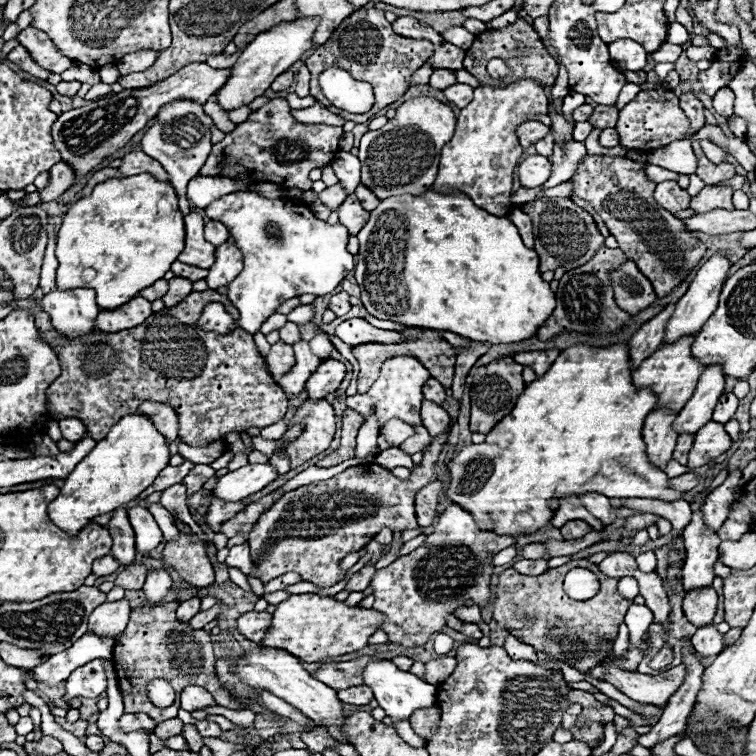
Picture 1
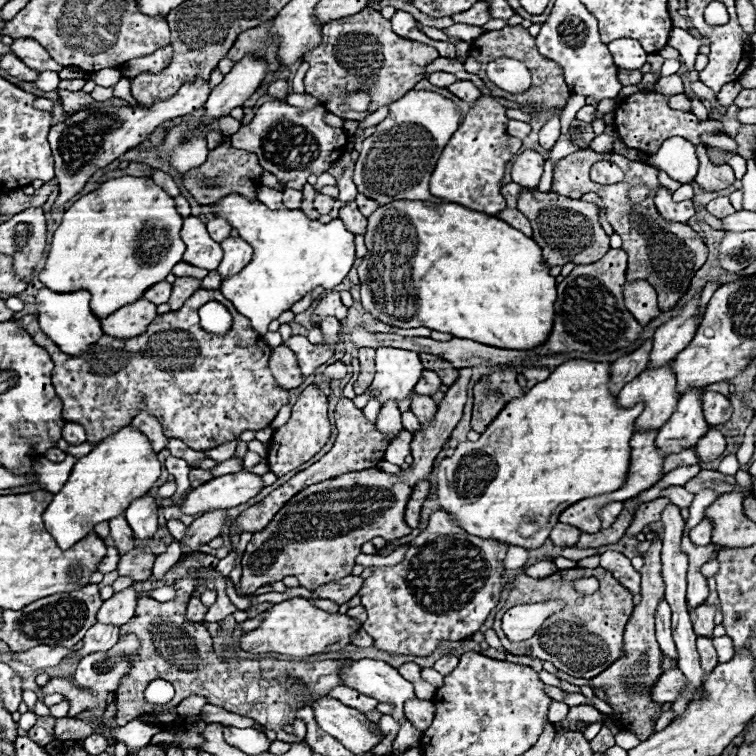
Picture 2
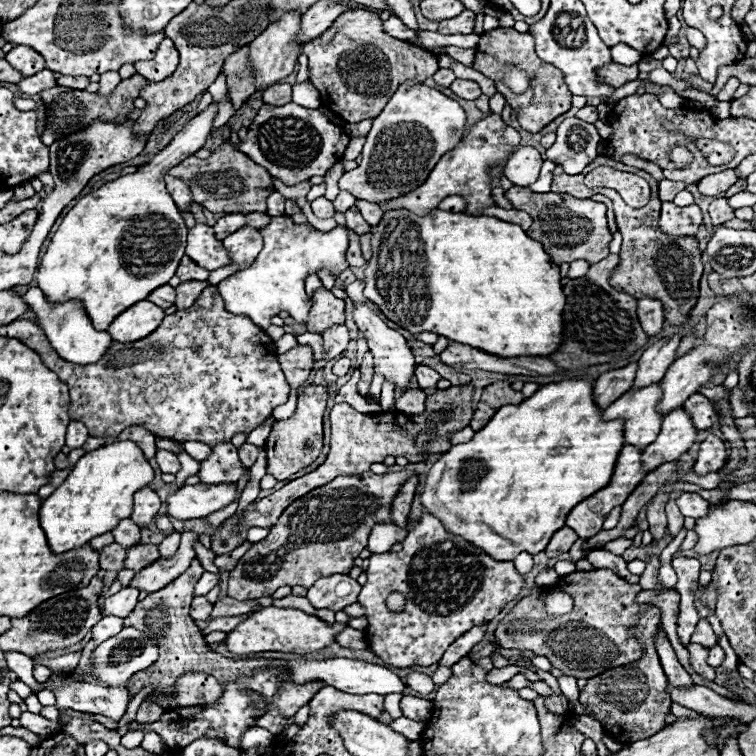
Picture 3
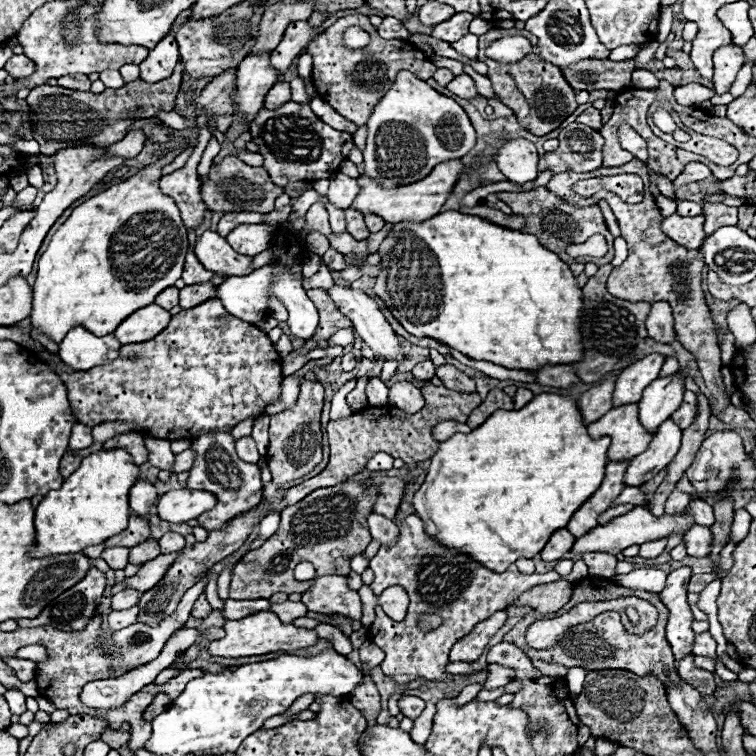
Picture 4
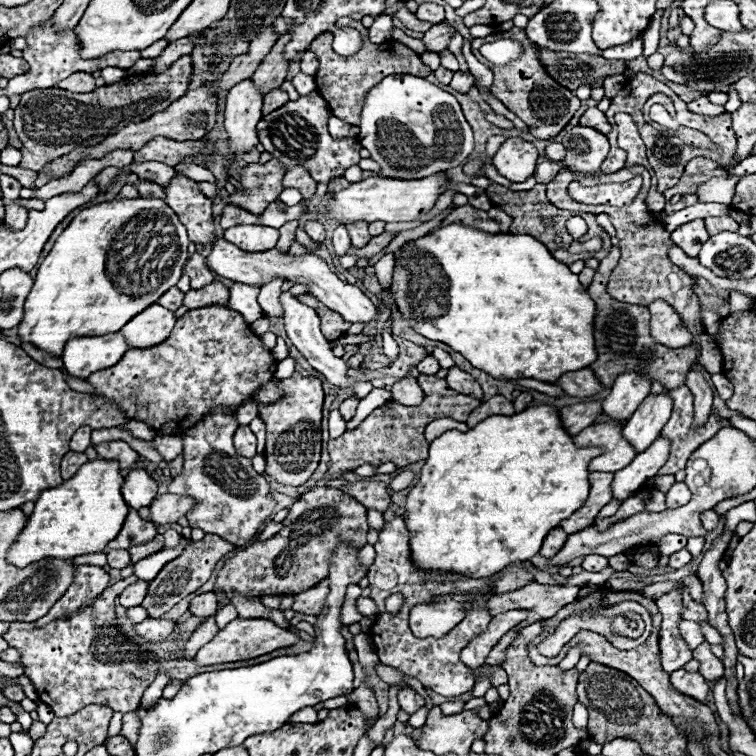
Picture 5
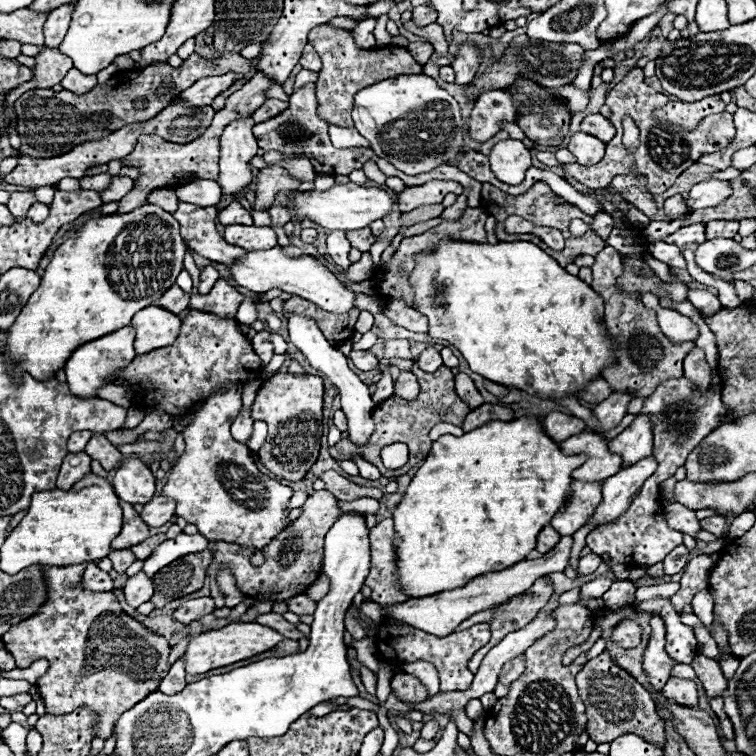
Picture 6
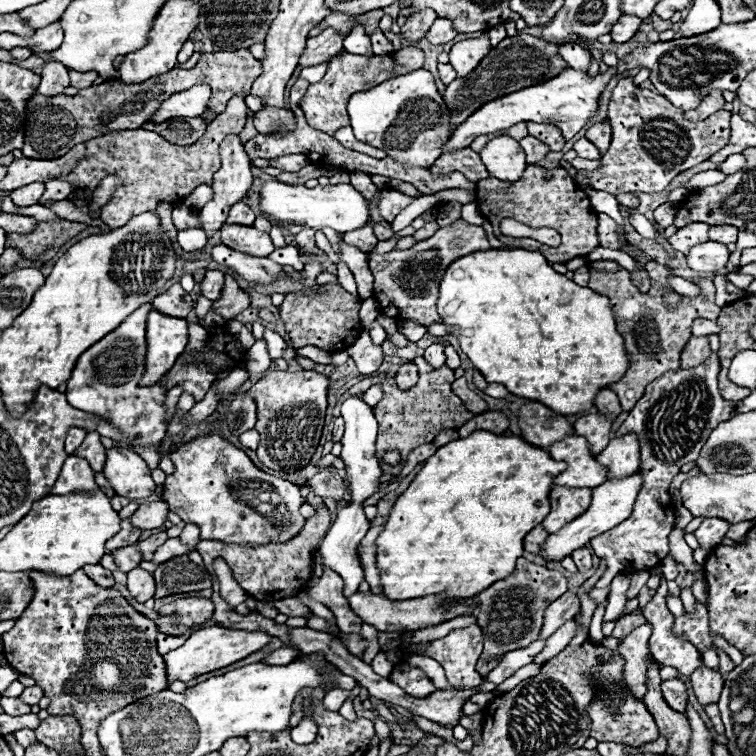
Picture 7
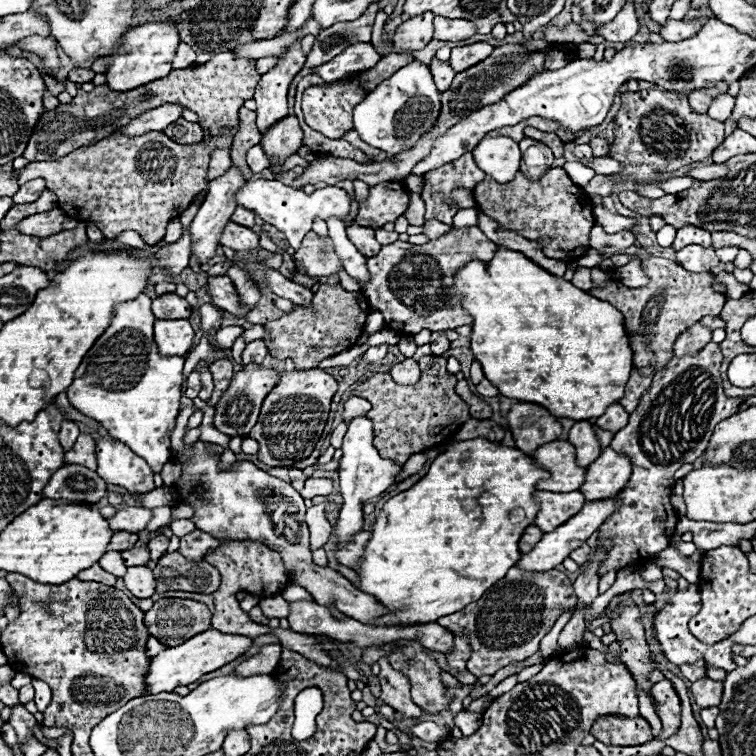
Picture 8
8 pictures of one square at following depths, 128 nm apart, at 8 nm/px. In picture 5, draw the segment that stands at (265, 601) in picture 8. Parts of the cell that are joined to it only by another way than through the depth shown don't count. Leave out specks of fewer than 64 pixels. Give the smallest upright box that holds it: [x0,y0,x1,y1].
[292,578,330,616]

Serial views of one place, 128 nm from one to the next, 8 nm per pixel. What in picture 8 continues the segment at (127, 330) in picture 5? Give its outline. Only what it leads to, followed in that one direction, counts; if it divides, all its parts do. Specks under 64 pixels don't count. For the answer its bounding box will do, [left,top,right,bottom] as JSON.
[154,320,194,356]

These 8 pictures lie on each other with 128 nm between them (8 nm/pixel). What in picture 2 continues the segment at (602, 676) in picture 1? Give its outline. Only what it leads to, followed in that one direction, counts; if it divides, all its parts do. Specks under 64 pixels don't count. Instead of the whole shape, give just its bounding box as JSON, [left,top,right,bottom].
[650,668,682,704]

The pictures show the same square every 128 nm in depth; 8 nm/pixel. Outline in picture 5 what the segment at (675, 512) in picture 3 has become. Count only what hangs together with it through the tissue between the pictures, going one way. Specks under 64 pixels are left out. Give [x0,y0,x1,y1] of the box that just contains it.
[666,482,690,508]

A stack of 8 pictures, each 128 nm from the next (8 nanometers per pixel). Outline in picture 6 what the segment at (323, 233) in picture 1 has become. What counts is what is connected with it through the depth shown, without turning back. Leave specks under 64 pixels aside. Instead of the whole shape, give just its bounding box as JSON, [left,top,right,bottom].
[236,296,376,444]

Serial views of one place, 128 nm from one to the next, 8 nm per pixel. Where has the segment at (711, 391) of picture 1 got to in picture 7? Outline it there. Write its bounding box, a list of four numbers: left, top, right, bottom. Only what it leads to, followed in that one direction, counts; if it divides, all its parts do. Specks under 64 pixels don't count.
[540,472,642,560]

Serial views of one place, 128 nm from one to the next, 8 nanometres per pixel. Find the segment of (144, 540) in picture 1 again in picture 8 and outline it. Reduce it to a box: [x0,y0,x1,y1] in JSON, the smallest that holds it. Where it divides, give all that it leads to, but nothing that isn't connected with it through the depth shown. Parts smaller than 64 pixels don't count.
[96,436,154,494]

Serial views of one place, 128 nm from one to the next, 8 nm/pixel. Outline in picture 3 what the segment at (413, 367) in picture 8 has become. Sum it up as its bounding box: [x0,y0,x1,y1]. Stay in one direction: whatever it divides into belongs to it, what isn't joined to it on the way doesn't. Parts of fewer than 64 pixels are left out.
[396,388,426,416]

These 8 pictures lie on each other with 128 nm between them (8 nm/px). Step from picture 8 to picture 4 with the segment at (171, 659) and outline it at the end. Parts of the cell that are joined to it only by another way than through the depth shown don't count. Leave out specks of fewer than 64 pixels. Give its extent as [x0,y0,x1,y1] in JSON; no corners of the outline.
[208,612,320,658]

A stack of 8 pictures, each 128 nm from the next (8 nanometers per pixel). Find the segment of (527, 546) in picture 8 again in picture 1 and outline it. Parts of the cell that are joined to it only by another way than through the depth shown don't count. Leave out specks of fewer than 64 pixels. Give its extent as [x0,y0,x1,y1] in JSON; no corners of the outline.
[560,520,594,540]

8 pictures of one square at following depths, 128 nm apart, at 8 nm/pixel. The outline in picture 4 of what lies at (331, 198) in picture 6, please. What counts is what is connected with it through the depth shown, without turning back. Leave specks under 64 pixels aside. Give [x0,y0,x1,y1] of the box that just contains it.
[352,160,468,222]

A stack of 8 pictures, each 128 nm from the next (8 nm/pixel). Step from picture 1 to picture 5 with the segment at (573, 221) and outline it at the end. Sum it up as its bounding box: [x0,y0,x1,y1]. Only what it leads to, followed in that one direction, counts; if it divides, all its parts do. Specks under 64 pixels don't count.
[486,184,612,264]

